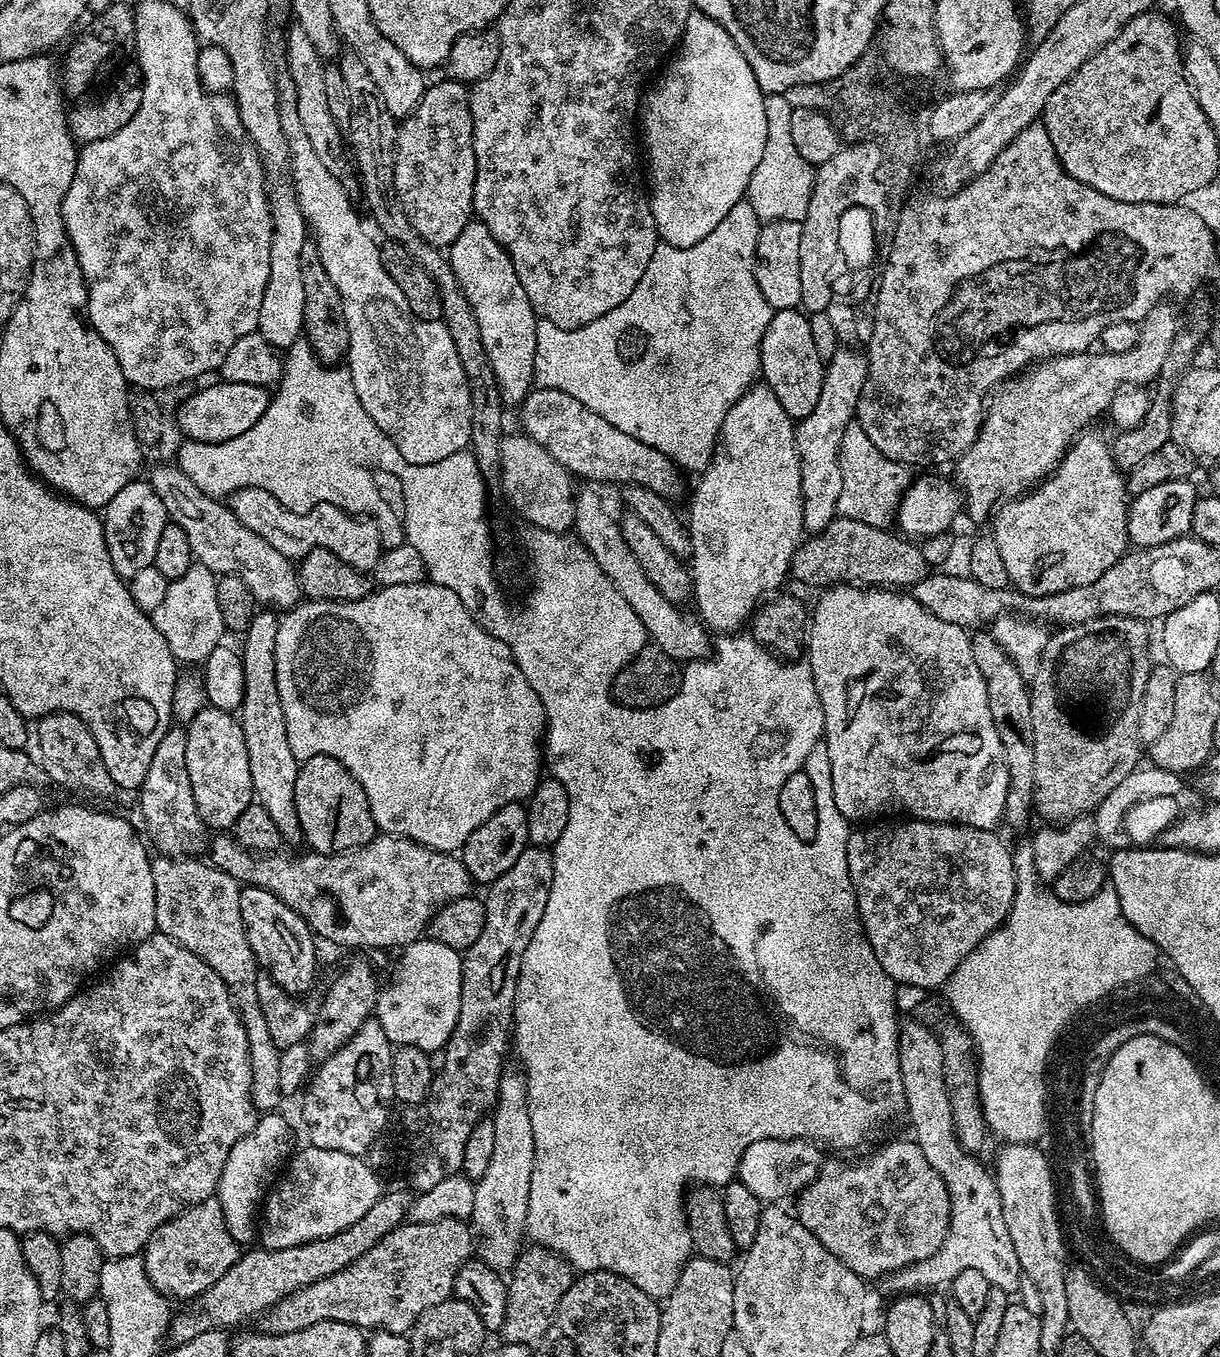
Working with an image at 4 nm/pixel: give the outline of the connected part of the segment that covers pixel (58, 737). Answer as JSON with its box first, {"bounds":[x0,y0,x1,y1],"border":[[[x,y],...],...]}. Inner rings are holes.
{"bounds":[34,712,118,796],"border":[[[51,712],[48,716],[39,717],[34,724],[34,744],[40,747],[38,764],[60,788],[69,788],[72,792],[85,792],[88,796],[117,795],[118,789],[106,762],[102,762],[102,750],[94,742],[94,734],[78,718],[69,712]]]}

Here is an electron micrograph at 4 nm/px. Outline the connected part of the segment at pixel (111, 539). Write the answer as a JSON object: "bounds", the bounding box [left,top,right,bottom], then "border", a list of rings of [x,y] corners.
{"bounds":[102,479,170,578],"border":[[[147,479],[132,480],[102,510],[104,521],[104,537],[106,550],[110,554],[110,562],[121,578],[130,578],[138,574],[138,570],[152,567],[154,553],[158,551],[158,538],[162,530],[170,523],[168,512],[162,506],[162,498],[154,494],[151,483]]]}

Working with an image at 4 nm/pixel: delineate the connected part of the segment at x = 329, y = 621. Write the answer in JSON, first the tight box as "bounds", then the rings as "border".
{"bounds":[274,582,546,854],"border":[[[421,582],[410,586],[380,588],[361,600],[308,600],[297,604],[295,608],[287,609],[279,617],[279,622],[278,638],[274,646],[274,662],[276,663],[276,677],[278,678],[278,698],[282,698],[282,714],[286,714],[286,738],[290,738],[290,750],[294,750],[294,758],[297,762],[303,762],[315,756],[338,758],[338,762],[342,762],[342,766],[346,766],[346,770],[350,770],[350,774],[354,774],[354,778],[358,778],[362,790],[366,790],[366,798],[370,802],[370,814],[381,833],[390,836],[401,836],[407,840],[412,840],[415,844],[421,844],[439,852],[456,854],[463,848],[466,838],[470,838],[470,834],[474,834],[474,830],[478,830],[478,826],[482,826],[482,822],[486,822],[486,818],[490,818],[490,814],[494,814],[494,810],[498,810],[507,804],[519,804],[527,801],[528,795],[540,783],[542,779],[542,773],[540,773],[540,764],[542,768],[542,737],[546,732],[542,702],[538,698],[538,694],[534,694],[530,682],[526,682],[522,670],[512,668],[512,651],[508,649],[508,644],[491,636],[468,613],[466,606],[462,606],[462,598],[458,598],[458,594],[454,594],[454,590],[446,590],[446,586],[438,586],[431,582]]]}

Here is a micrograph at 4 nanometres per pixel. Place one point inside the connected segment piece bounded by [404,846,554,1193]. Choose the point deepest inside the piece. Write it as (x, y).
(464, 1090)

